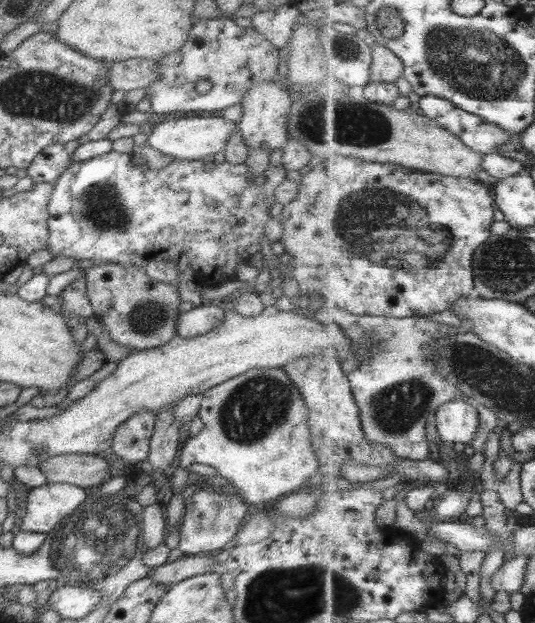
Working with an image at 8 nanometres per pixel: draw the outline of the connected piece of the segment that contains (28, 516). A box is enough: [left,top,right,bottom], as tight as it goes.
[18,483,86,534]

